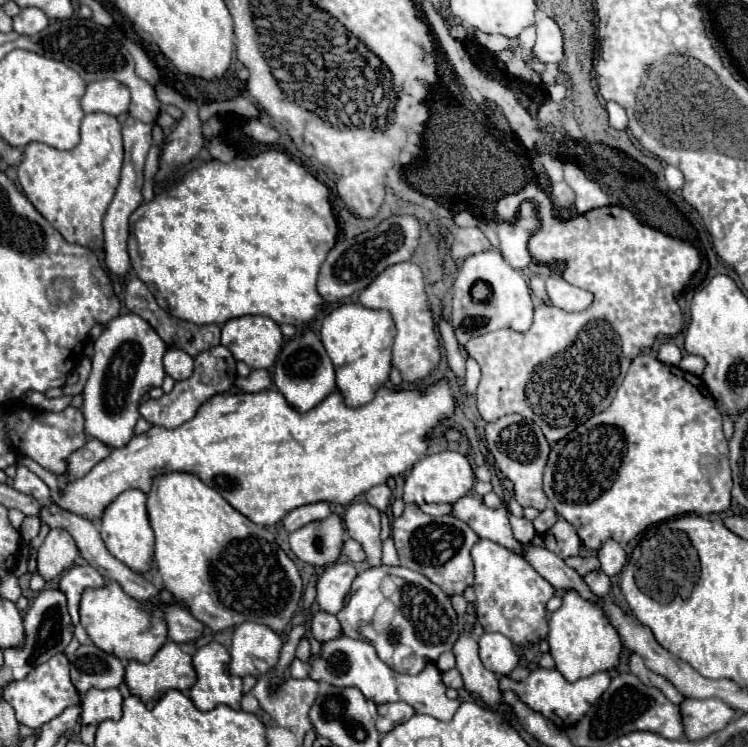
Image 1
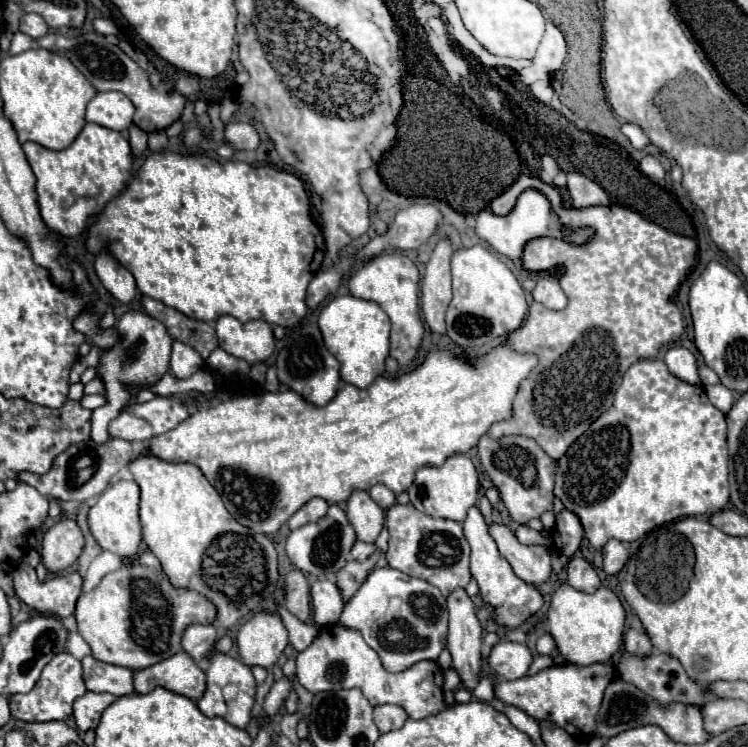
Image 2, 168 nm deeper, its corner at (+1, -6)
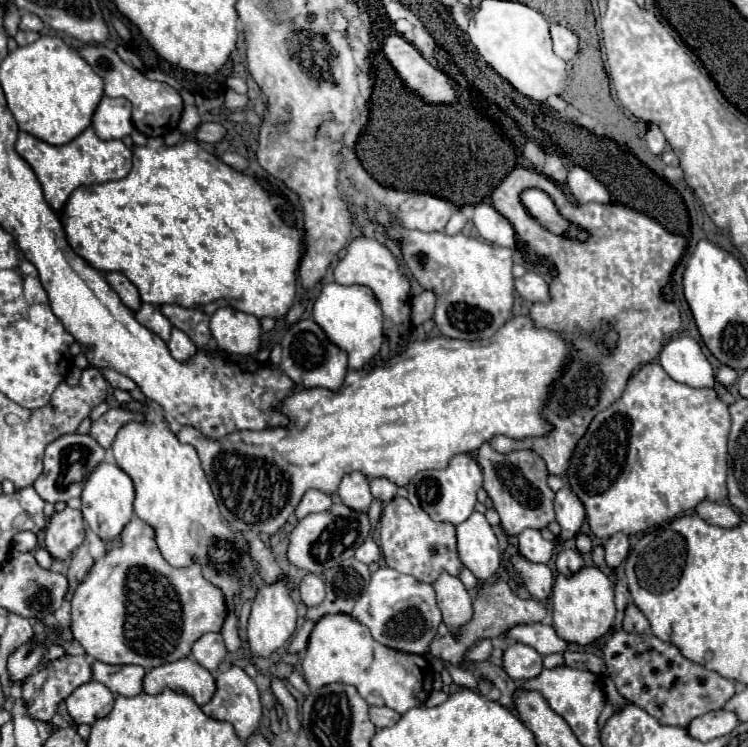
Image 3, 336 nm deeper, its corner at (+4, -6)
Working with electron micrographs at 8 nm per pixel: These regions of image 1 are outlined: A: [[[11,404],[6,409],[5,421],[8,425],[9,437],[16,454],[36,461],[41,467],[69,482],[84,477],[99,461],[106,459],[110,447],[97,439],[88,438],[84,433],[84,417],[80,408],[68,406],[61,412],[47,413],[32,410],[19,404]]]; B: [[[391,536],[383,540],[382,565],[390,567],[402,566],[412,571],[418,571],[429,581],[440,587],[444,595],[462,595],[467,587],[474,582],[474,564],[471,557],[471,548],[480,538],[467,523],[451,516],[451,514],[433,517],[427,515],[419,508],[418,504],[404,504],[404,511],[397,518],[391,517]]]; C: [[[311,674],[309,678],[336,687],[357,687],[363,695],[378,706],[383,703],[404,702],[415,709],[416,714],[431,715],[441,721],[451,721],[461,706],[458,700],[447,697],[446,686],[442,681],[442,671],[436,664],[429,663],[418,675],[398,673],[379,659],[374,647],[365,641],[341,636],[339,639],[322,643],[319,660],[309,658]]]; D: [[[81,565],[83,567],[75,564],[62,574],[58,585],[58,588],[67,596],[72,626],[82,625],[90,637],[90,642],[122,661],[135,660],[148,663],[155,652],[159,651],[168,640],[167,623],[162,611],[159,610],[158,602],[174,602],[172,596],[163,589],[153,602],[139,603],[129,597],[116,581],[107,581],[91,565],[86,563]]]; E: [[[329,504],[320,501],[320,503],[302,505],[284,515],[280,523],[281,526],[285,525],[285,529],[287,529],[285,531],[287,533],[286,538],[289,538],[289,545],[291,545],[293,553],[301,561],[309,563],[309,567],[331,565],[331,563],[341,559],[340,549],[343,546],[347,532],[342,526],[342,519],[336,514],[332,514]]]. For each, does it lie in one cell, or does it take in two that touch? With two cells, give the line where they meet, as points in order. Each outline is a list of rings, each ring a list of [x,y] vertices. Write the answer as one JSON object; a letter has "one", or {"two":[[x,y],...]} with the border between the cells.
{"A":{"two":[[88,438],[67,459],[66,472],[62,478]]},"B":{"two":[[391,536],[396,551],[400,565]]},"C":"one","D":{"two":[[107,581],[101,586],[89,587],[81,595],[78,606],[80,623]]},"E":{"two":[[331,514],[318,521],[309,522],[287,534]]}}

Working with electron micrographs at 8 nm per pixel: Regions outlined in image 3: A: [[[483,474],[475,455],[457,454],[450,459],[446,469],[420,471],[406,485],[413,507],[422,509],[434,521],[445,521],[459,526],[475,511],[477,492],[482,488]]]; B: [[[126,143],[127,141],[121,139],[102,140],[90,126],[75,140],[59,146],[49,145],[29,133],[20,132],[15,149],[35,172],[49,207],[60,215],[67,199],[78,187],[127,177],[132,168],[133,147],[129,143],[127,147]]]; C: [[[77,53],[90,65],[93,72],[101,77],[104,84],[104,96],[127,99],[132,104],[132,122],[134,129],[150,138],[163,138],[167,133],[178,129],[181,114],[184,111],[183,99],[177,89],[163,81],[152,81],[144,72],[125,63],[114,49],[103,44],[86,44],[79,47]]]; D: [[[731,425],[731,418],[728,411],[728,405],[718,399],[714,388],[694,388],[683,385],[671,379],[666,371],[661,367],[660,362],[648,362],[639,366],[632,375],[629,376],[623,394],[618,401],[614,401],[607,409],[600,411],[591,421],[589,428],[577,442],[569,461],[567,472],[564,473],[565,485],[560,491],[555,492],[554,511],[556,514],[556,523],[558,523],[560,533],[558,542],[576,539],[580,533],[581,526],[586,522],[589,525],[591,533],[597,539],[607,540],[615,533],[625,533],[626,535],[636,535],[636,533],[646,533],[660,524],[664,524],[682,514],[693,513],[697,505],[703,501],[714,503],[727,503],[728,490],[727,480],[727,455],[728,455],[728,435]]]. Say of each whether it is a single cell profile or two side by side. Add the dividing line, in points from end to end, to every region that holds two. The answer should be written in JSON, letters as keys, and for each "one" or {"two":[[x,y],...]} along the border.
{"A":"one","B":"one","C":"one","D":{"two":[[565,486],[578,498],[584,509],[586,521]]}}

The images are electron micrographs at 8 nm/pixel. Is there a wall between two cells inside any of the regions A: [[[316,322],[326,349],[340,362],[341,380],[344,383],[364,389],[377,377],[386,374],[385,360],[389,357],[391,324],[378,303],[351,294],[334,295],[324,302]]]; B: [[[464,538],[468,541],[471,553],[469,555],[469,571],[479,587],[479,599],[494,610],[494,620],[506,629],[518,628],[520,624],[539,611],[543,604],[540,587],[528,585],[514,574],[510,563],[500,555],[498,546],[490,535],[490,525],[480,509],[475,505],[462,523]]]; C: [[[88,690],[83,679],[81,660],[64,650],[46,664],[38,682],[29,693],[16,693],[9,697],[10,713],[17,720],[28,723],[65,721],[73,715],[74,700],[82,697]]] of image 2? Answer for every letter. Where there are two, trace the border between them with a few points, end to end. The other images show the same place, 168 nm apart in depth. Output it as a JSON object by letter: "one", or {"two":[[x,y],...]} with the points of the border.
{"A":"one","B":"one","C":"one"}

